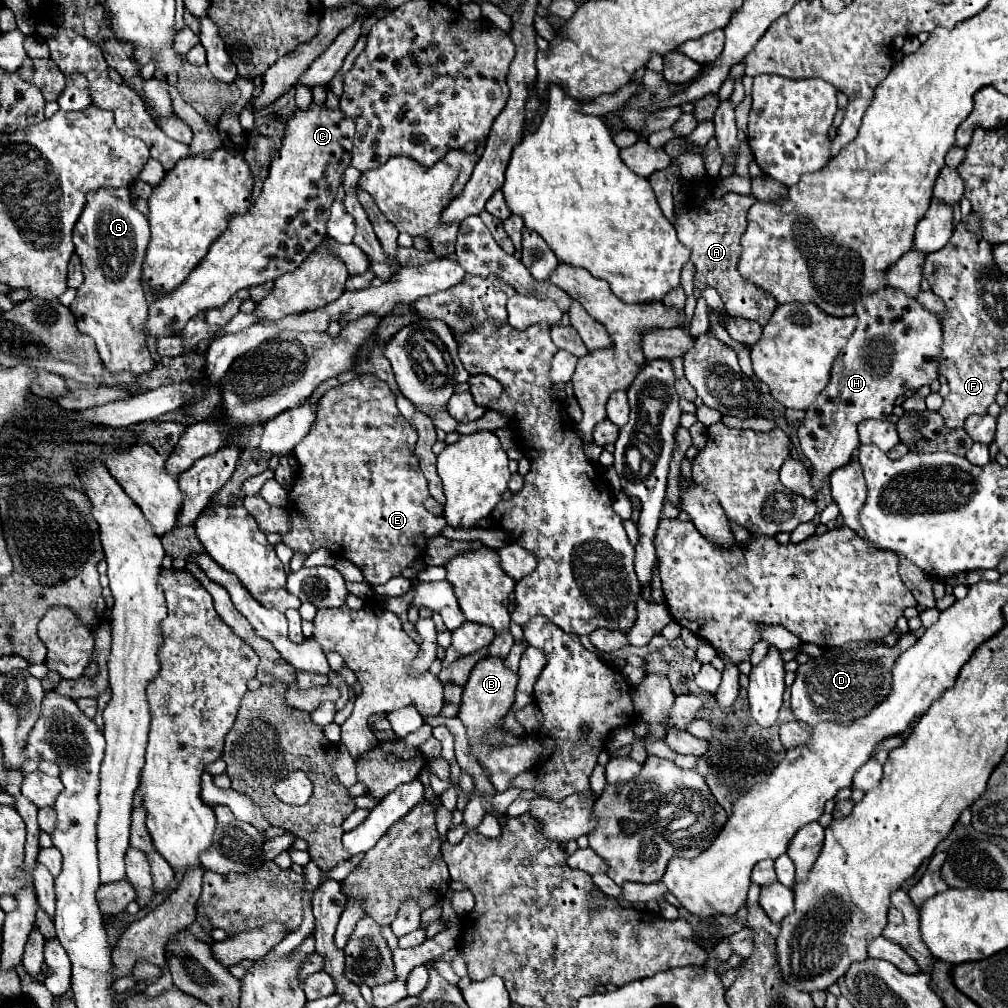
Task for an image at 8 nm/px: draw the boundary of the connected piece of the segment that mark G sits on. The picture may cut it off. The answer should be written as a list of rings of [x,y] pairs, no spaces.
[[[99,188],[87,194],[87,204],[73,228],[75,254],[81,258],[85,280],[77,288],[77,298],[69,308],[77,320],[77,328],[95,340],[101,360],[111,372],[145,374],[155,368],[143,334],[147,298],[141,286],[141,264],[147,242],[147,218],[133,206],[127,188]]]

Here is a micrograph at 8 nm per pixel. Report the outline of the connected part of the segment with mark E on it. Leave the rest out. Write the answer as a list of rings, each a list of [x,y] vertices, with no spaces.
[[[359,376],[357,380],[351,380],[347,384],[341,384],[337,388],[331,388],[329,392],[325,392],[323,398],[319,400],[319,412],[317,412],[317,418],[315,418],[309,434],[293,448],[293,454],[297,458],[297,462],[299,462],[299,474],[295,478],[295,484],[293,484],[291,492],[289,492],[287,512],[289,512],[289,518],[291,518],[291,532],[287,532],[283,536],[283,542],[293,552],[305,552],[305,554],[311,554],[311,552],[315,552],[319,548],[325,548],[331,554],[335,554],[335,550],[337,550],[337,556],[339,558],[351,560],[357,568],[361,568],[361,572],[365,576],[365,582],[371,584],[371,586],[385,584],[389,578],[399,576],[403,568],[407,568],[413,560],[417,560],[417,558],[423,556],[423,550],[425,550],[427,540],[431,536],[437,536],[447,526],[447,522],[441,516],[429,514],[423,508],[423,500],[429,496],[429,490],[427,490],[427,480],[425,480],[425,476],[423,476],[423,472],[419,468],[419,460],[415,456],[415,442],[417,442],[417,432],[411,430],[411,426],[407,424],[407,420],[397,410],[397,406],[395,406],[395,394],[389,390],[389,386],[385,382],[377,380],[377,376]]]

